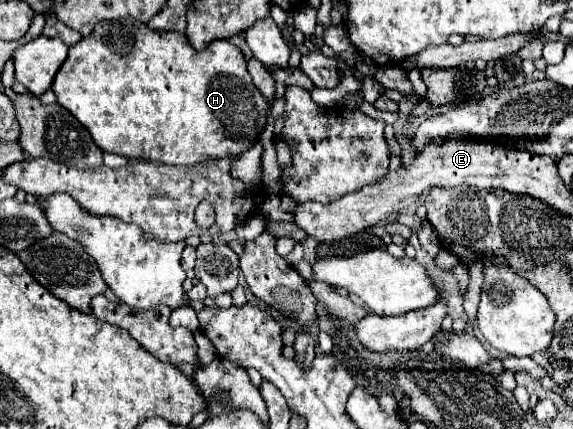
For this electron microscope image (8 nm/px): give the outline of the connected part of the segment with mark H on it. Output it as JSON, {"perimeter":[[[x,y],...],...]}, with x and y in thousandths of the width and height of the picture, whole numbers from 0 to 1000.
{"perimeter":[[[192,47],[192,51],[175,51],[164,75],[154,89],[143,89],[136,103],[129,103],[119,117],[119,135],[112,140],[108,159],[101,163],[91,210],[101,228],[101,238],[122,261],[129,266],[129,275],[136,275],[150,303],[157,308],[157,317],[164,322],[164,331],[182,350],[182,354],[195,354],[216,368],[251,368],[262,378],[279,378],[279,382],[304,382],[304,387],[342,387],[349,378],[363,378],[363,373],[380,373],[380,368],[398,368],[398,364],[415,364],[422,354],[429,354],[436,340],[443,340],[454,322],[454,312],[461,308],[464,294],[464,275],[468,275],[468,242],[461,233],[461,224],[454,219],[454,210],[443,200],[433,163],[429,163],[429,135],[426,126],[398,93],[377,93],[366,107],[360,107],[360,117],[339,117],[328,98],[328,89],[314,75],[265,75],[255,56],[248,51],[220,51],[216,47]]]}

